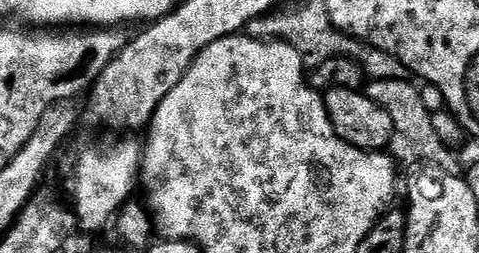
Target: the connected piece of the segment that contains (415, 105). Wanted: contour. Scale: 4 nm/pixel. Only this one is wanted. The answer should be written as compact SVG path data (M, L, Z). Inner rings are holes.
M388 79L387 81L370 81L365 86L364 92L371 97L377 105L384 107L388 115L392 115L394 124L393 148L396 147L397 156L404 162L412 165L424 161L423 164L448 171L449 174L461 176L462 165L455 152L447 149L442 141L438 129L434 126L435 118L428 107L424 107L421 88L413 80ZM434 120L434 121L433 121ZM401 156L401 157L400 157Z

